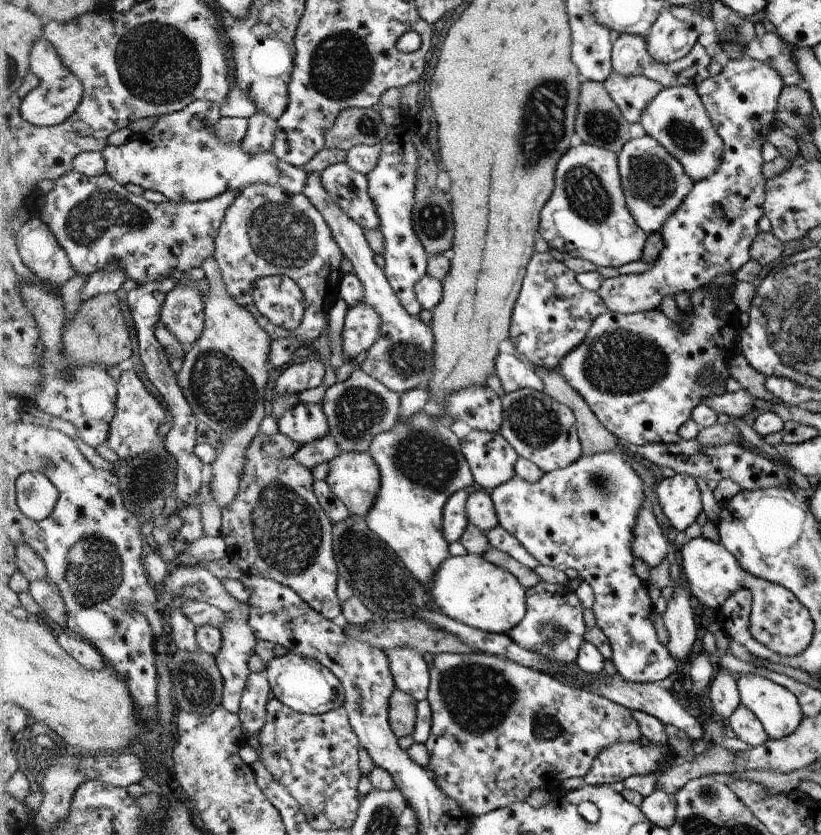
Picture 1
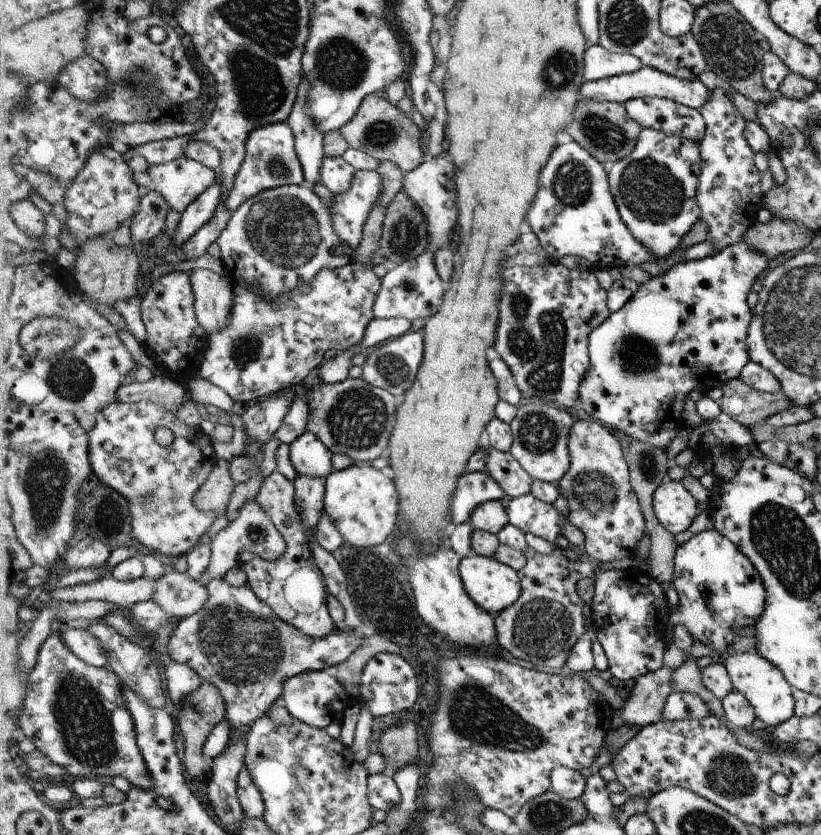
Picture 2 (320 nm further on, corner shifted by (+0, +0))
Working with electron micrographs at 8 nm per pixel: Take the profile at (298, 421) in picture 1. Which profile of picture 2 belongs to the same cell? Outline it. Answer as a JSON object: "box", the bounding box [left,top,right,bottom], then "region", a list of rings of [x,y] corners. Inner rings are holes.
{"box":[289,431,333,478],"region":[[[306,431],[289,446],[289,459],[298,475],[326,478],[332,471],[333,452],[315,434]]]}

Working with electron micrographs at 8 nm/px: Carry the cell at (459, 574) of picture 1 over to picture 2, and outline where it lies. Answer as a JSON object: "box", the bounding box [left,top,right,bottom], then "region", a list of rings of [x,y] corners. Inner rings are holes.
{"box":[459,555,522,616],"region":[[[476,555],[464,558],[462,564],[459,565],[459,573],[462,575],[463,585],[472,600],[494,616],[507,606],[514,605],[522,592],[522,579],[518,571],[494,557]]]}

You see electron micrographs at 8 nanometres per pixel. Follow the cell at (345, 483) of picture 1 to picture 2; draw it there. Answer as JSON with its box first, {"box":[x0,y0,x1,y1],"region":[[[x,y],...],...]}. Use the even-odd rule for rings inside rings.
{"box":[323,465,399,548],"region":[[[350,465],[341,471],[332,471],[325,479],[323,510],[336,525],[345,542],[358,548],[384,547],[397,530],[399,496],[395,482],[387,470],[377,470],[371,466]]]}

